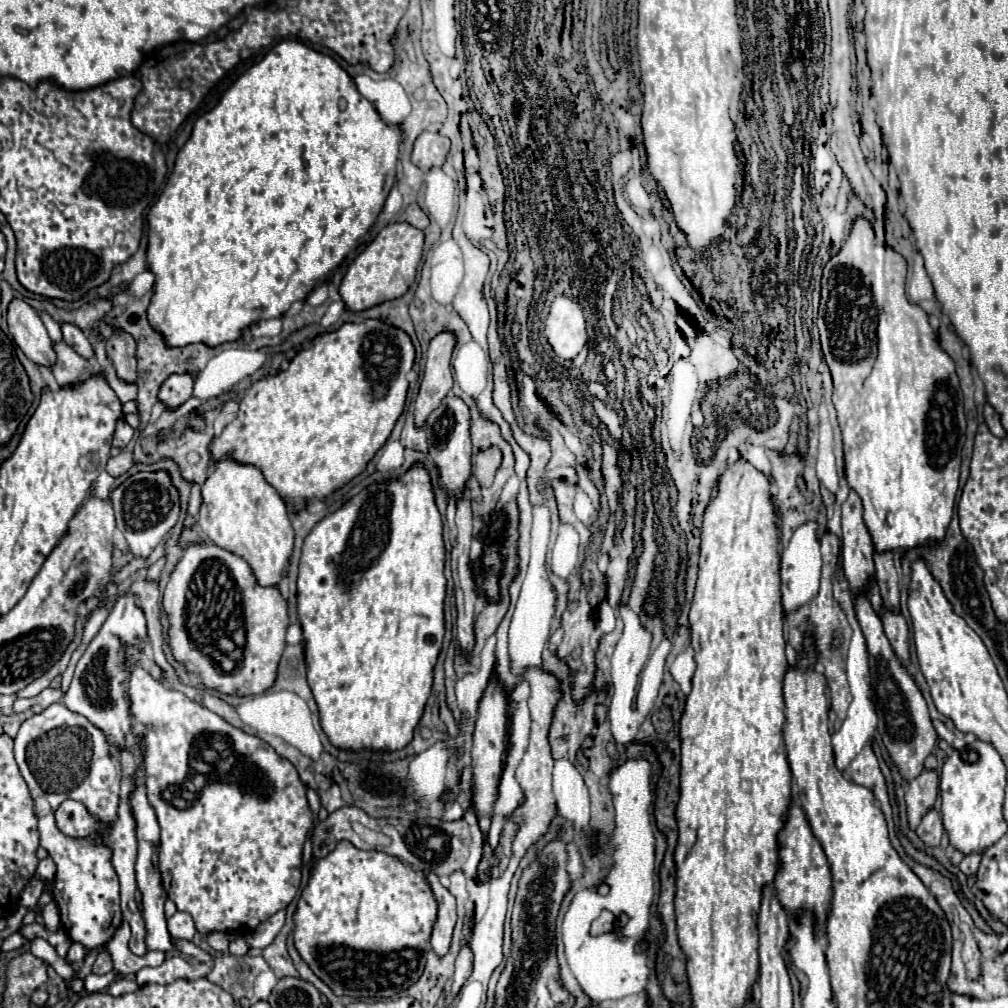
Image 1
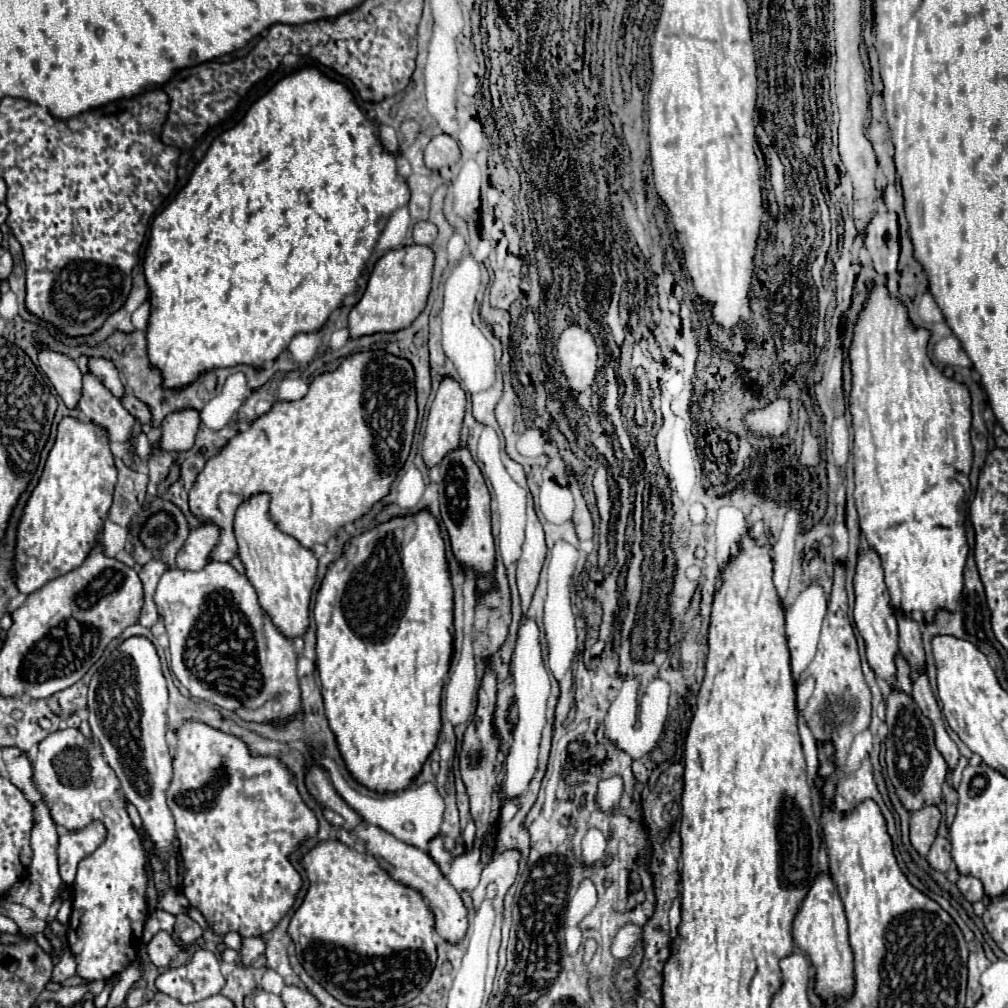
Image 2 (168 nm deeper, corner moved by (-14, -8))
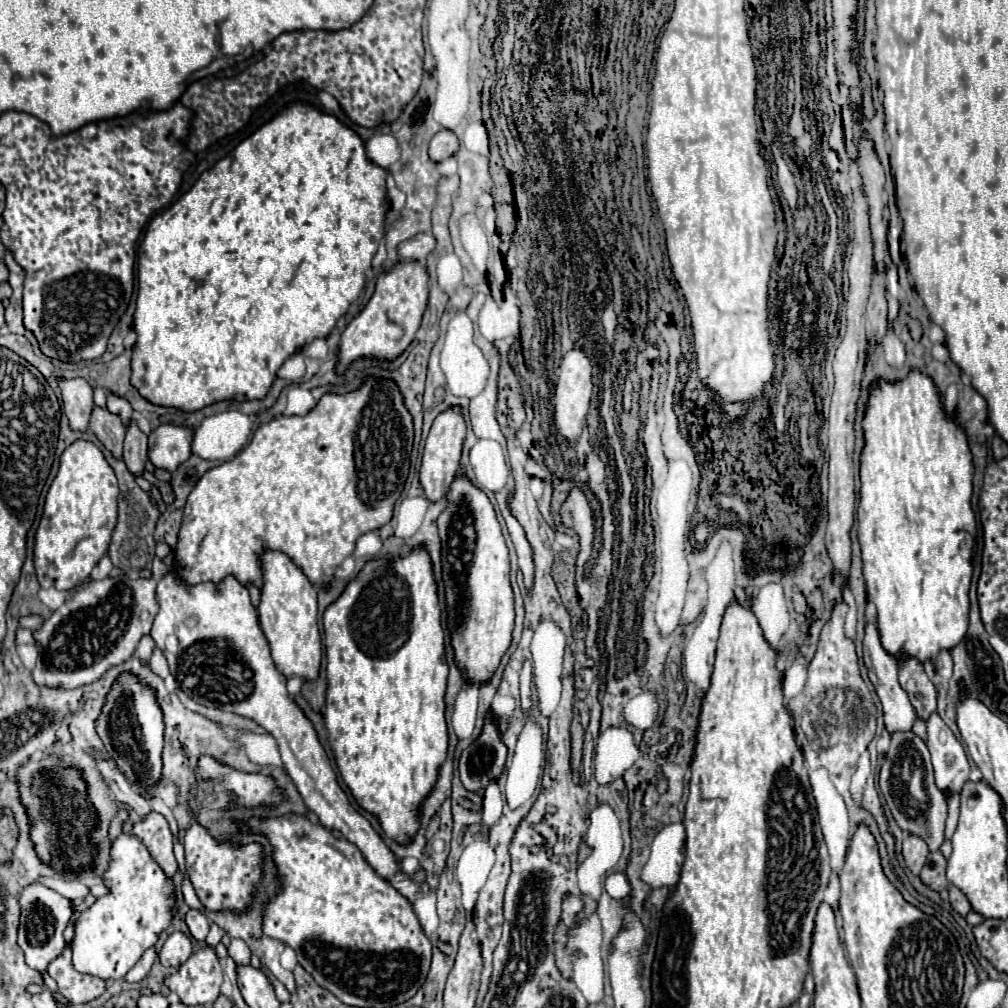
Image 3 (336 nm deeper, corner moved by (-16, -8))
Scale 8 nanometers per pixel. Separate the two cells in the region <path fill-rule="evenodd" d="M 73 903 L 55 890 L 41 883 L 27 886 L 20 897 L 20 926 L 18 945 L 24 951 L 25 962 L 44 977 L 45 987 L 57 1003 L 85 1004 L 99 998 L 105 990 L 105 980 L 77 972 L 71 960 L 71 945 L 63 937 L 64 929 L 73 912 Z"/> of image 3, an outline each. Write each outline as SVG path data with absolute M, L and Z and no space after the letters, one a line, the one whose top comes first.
M41 883L27 886L27 889L20 897L20 926L18 927L18 945L24 951L25 962L33 970L38 970L44 977L45 987L56 998L57 1003L67 1003L67 1000L59 995L56 981L53 981L47 974L48 965L54 959L59 958L66 949L66 940L63 937L64 929L73 912L73 903L68 898L62 896L55 890L51 890Z
M71 945L59 958L50 962L47 974L56 981L59 995L63 996L67 1003L85 1004L99 998L105 990L105 980L95 978L89 974L77 972L71 960Z

